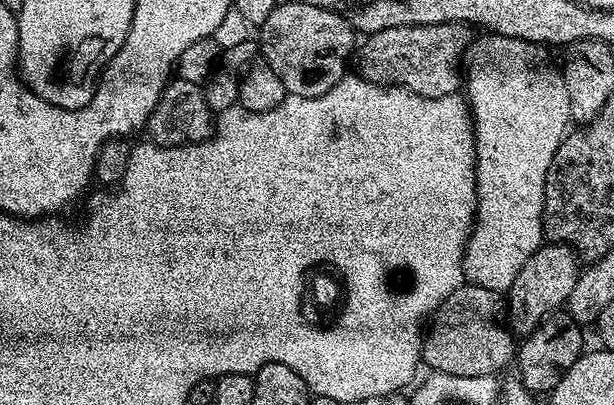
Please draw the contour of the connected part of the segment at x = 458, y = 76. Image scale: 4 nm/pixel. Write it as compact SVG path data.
M463 23L383 29L368 36L365 44L356 48L355 67L357 63L361 78L385 87L402 87L423 97L456 95L463 83L462 67L470 46L469 31Z

